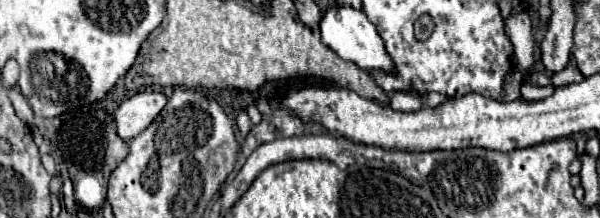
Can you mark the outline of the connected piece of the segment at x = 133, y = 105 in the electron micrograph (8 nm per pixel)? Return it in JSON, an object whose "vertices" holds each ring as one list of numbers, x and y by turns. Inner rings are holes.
{"vertices":[[140,92,124,100,114,112,116,132,124,142,134,140,162,112,168,98,160,92]]}

